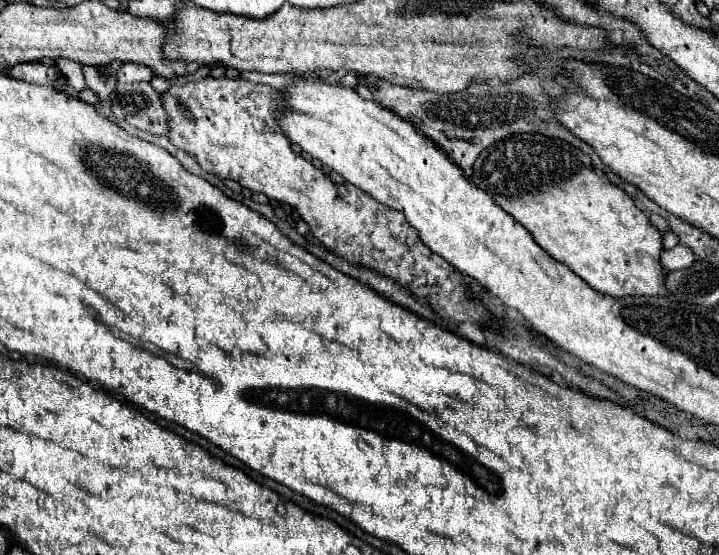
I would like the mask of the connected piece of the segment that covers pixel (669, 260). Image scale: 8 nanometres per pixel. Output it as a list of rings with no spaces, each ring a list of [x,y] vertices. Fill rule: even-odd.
[[[676,245],[670,251],[662,251],[660,253],[660,267],[664,271],[672,271],[672,269],[680,269],[680,267],[688,267],[692,261],[696,261],[696,257],[688,251],[688,247],[680,247]]]

